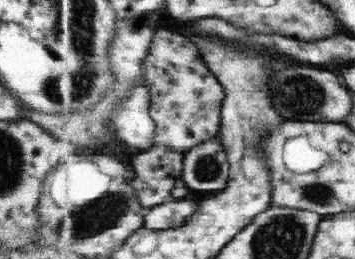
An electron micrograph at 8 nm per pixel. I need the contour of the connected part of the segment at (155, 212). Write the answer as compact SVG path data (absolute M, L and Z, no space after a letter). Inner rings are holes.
M175 200L155 207L147 208L145 212L145 227L152 230L166 230L185 226L188 217L197 209L198 200Z

